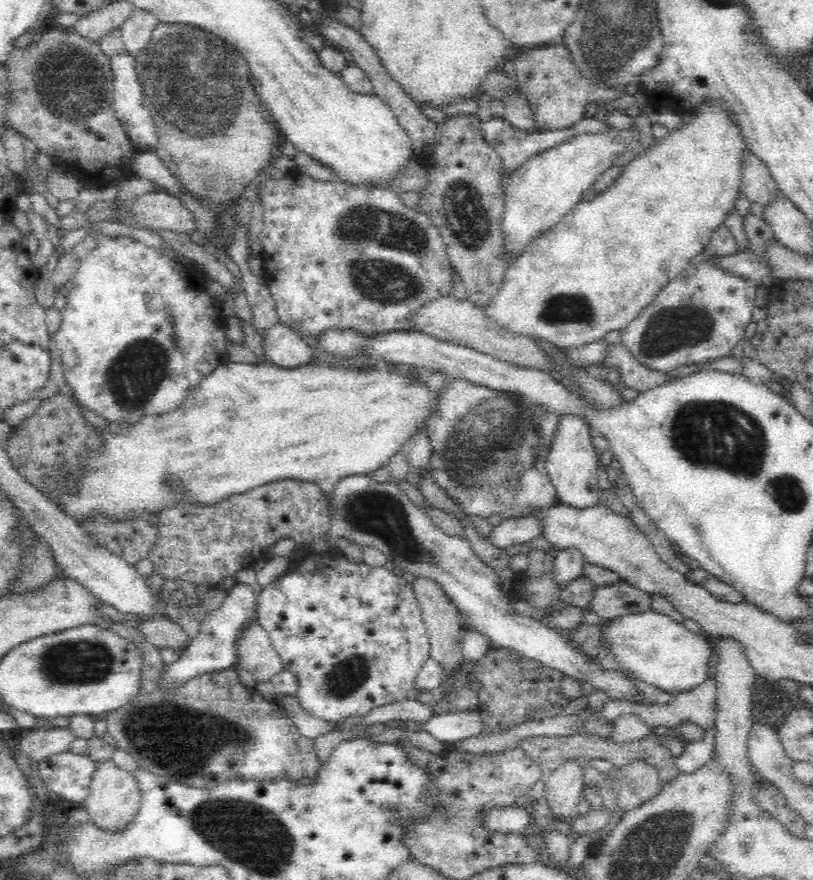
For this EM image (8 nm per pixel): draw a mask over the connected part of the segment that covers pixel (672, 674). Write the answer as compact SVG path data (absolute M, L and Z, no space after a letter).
M651 608L604 621L603 634L611 644L619 666L636 678L668 692L680 692L702 684L712 675L713 643L706 632L694 632L686 624Z

